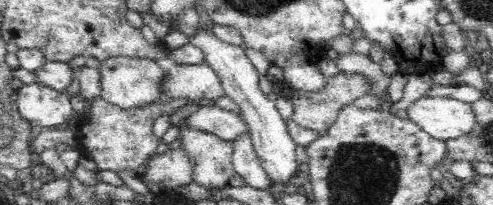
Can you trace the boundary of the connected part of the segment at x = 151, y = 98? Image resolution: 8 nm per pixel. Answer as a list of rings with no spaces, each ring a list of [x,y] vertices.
[[[116,56],[100,63],[100,96],[104,101],[122,109],[134,110],[148,107],[164,98],[164,77],[166,73],[154,60],[142,57]]]

